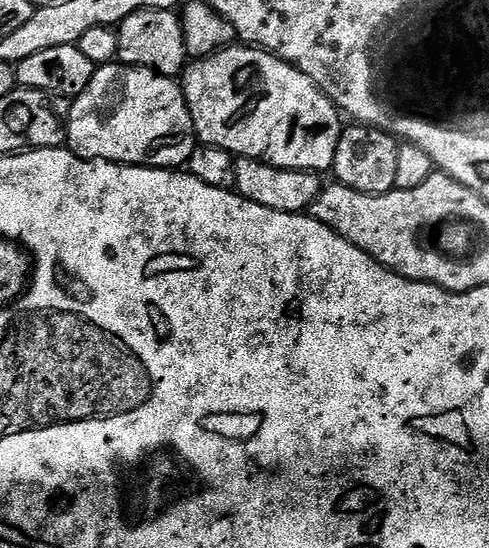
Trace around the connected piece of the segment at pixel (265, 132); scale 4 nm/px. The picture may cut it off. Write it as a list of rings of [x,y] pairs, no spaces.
[[[233,45],[223,47],[222,50],[207,55],[205,59],[198,59],[189,62],[182,72],[182,90],[184,99],[190,109],[192,118],[192,130],[196,132],[196,138],[203,146],[226,149],[230,154],[241,159],[254,159],[262,163],[269,163],[271,167],[281,167],[282,169],[294,169],[295,171],[310,171],[313,173],[331,172],[334,165],[334,149],[340,140],[342,130],[341,112],[335,103],[328,96],[323,95],[314,85],[314,81],[309,75],[304,75],[297,67],[292,67],[284,59],[263,50],[255,45]]]

